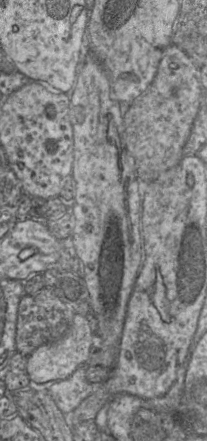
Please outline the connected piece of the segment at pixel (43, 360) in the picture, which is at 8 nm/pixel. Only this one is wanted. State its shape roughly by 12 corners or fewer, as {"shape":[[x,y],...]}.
{"shape":[[75,314],[67,333],[27,357],[33,385],[68,378],[88,360],[93,332]]}

